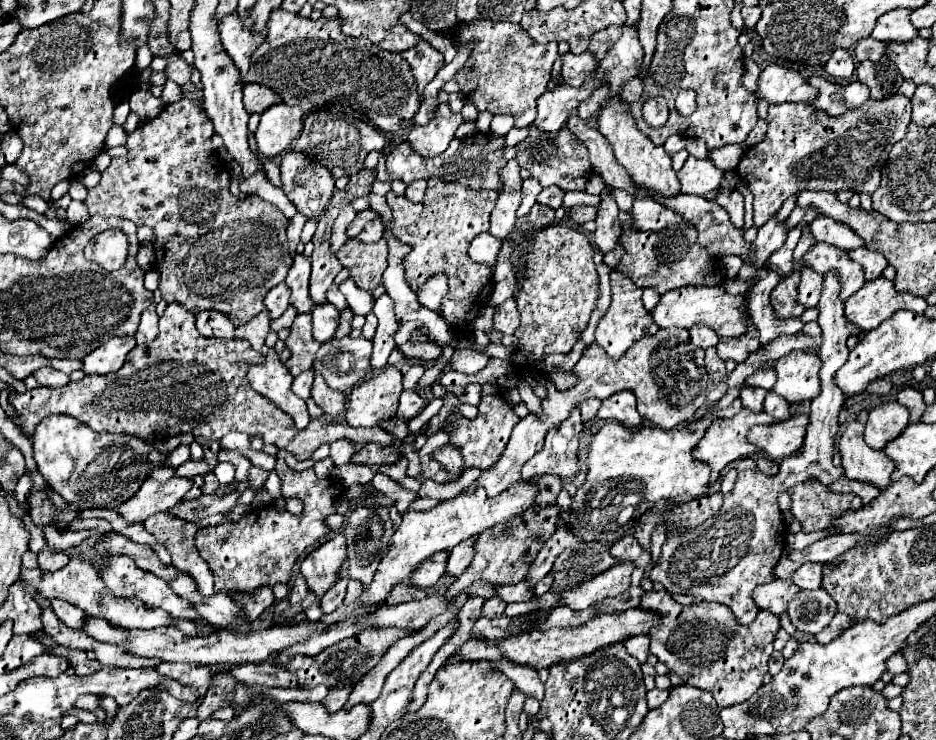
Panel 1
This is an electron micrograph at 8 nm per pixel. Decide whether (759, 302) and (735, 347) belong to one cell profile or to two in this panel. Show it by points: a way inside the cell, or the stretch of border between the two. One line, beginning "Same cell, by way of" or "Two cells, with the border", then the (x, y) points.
Two cells, with the border (749, 319), (751, 319), (754, 328), (756, 328), (756, 330), (758, 330), (759, 332), (759, 341), (761, 346)

